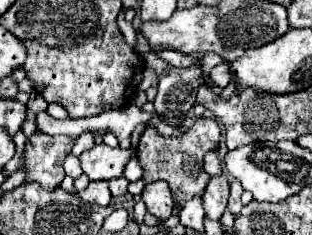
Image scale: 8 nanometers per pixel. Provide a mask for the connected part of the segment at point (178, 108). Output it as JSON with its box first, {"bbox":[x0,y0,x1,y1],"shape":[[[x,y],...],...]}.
{"bbox":[144,51,204,127],"shape":[[[148,51],[144,55],[146,67],[152,67],[158,77],[158,95],[154,99],[154,109],[162,117],[164,123],[172,127],[180,127],[184,115],[194,107],[196,103],[196,89],[200,83],[204,83],[204,75],[200,71],[200,65],[194,65],[190,69],[178,69],[164,59],[160,59],[154,51]]]}

